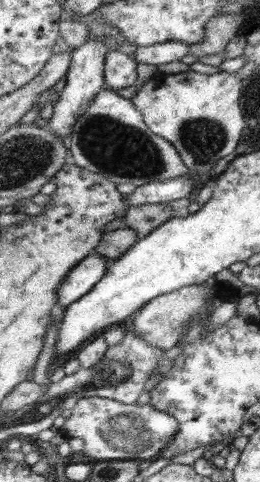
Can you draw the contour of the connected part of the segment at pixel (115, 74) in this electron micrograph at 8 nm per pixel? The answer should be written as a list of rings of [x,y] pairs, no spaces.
[[[114,48],[105,54],[105,87],[118,90],[136,82],[136,60],[128,53]]]

